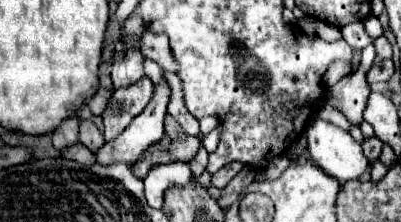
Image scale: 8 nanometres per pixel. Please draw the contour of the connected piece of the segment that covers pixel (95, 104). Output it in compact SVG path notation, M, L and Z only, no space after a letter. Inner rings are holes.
M100 74L100 86L98 86L96 94L92 98L88 98L88 102L86 102L86 106L90 108L90 112L96 114L96 116L100 116L102 110L106 108L106 102L108 102L108 98L110 98L112 92L114 92L114 88L112 88L110 76L108 74Z

